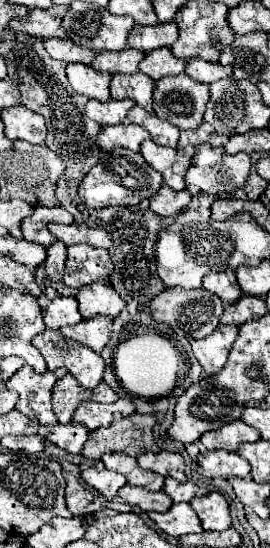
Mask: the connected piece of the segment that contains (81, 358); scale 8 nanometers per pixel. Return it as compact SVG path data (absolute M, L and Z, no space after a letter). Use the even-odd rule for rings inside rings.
M44 330L32 338L32 344L44 356L48 370L68 368L68 372L82 384L82 388L94 388L102 382L104 360L94 350L66 340L60 330Z

